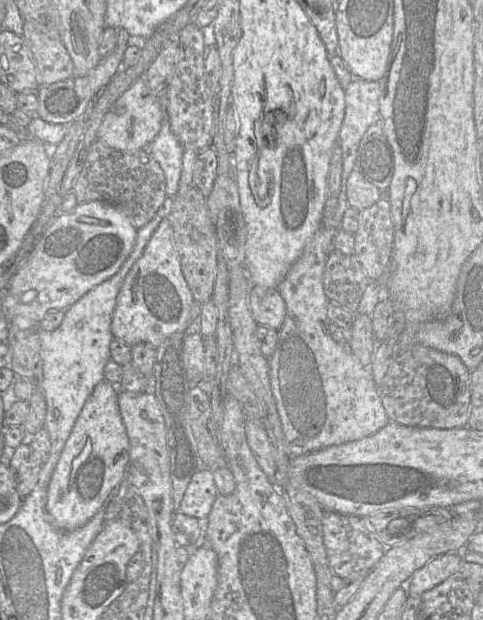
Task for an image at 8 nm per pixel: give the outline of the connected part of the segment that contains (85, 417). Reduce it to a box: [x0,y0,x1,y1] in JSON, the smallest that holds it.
[47,379,130,531]

